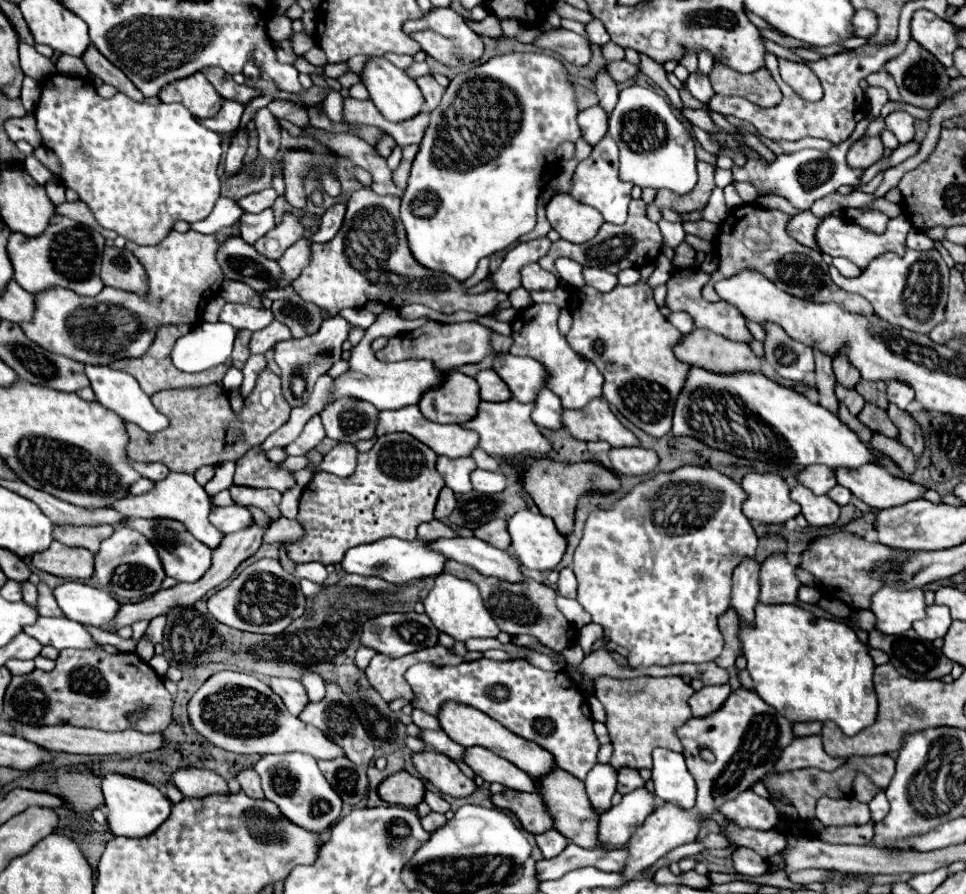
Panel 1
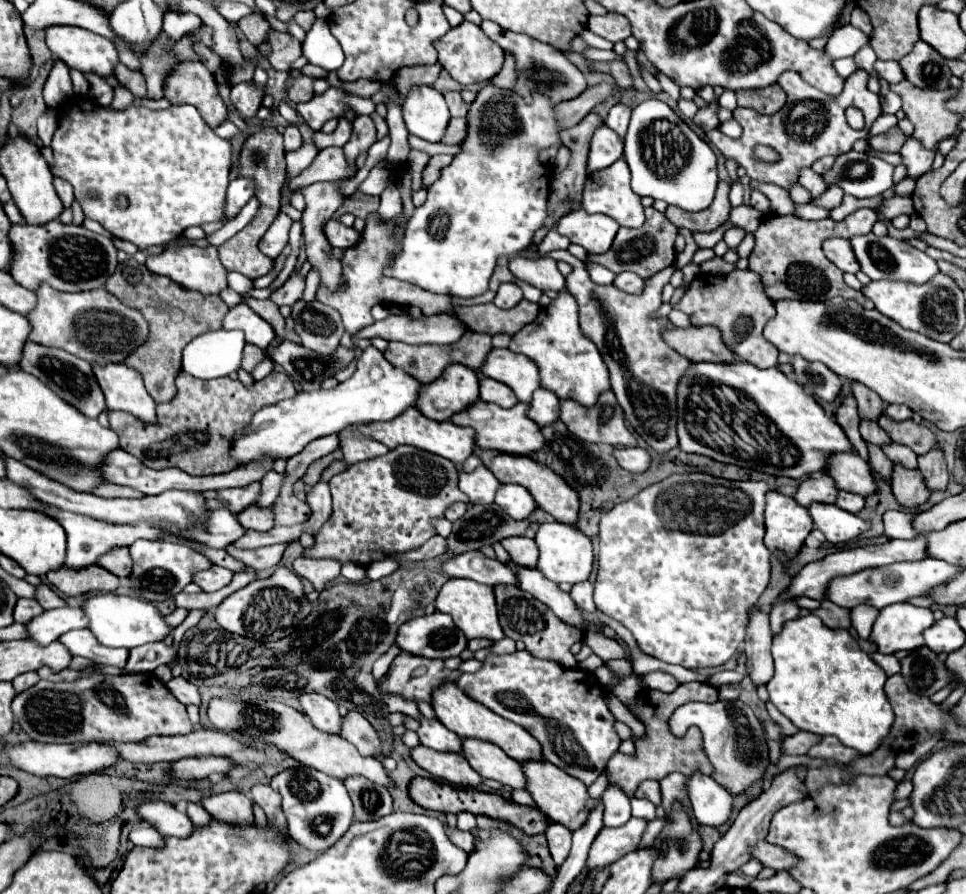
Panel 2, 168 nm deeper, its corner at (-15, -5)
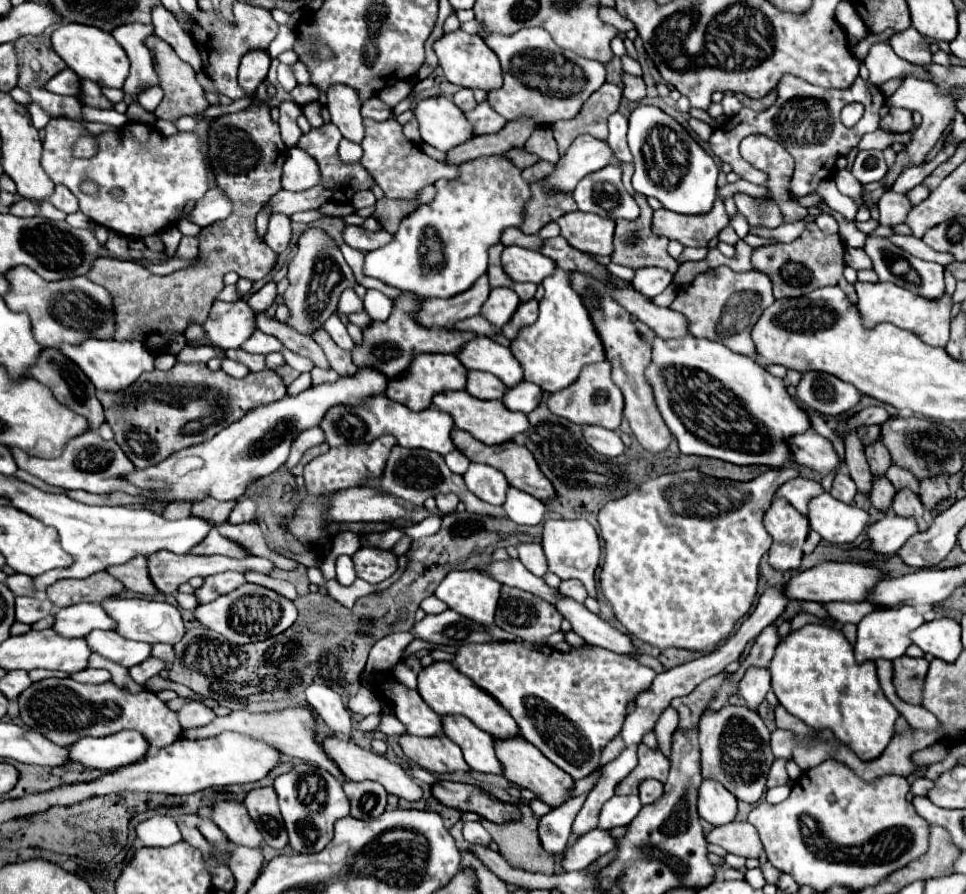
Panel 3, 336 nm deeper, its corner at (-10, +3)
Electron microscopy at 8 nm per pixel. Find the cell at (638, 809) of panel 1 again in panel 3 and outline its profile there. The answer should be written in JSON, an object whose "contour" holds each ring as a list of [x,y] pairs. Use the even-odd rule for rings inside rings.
{"contour":[[[590,830],[582,836],[578,836],[574,840],[574,844],[570,844],[564,850],[562,856],[562,868],[566,872],[572,870],[582,870],[588,864],[592,864],[594,860],[598,860],[602,854],[610,852],[614,848],[614,838],[606,832],[606,830]]]}

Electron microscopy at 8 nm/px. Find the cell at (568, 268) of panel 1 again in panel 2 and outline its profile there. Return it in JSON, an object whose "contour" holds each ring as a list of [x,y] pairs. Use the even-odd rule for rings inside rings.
{"contour":[[[587,262],[587,264],[585,264],[585,268],[589,270],[589,276],[591,276],[591,280],[593,280],[595,284],[611,284],[611,282],[613,282],[613,278],[615,278],[615,274],[613,274],[611,270],[607,270],[607,268],[599,266],[599,264]]]}

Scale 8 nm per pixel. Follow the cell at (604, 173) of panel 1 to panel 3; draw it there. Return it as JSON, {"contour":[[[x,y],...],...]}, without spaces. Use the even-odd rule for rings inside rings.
{"contour":[[[608,164],[582,178],[572,196],[580,212],[592,212],[602,218],[634,220],[640,214],[638,204],[622,186],[622,168],[618,164]]]}

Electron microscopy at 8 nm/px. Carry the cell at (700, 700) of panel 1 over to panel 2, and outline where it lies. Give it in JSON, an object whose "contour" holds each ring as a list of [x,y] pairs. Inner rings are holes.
{"contour":[[[717,700],[713,704],[687,702],[679,706],[669,718],[669,730],[677,736],[683,736],[687,728],[693,724],[699,726],[705,742],[705,754],[715,766],[713,778],[731,794],[735,796],[741,794],[745,788],[749,788],[755,780],[763,776],[763,772],[769,766],[763,730],[761,730],[761,722],[757,720],[757,716],[747,704],[743,704],[741,700],[731,700],[731,702]]]}

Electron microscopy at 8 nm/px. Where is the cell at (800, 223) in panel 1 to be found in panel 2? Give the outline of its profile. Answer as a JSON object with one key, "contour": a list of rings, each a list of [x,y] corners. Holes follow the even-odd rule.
{"contour":[[[829,238],[827,242],[823,242],[823,252],[843,272],[851,272],[851,274],[859,272],[859,264],[857,264],[855,254],[853,254],[853,250],[851,250],[847,240],[843,240],[843,238]]]}

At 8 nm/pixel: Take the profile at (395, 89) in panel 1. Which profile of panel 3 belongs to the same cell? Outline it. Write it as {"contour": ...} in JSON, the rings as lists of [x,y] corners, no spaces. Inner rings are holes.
{"contour":[[[438,96],[438,98],[426,98],[422,100],[416,108],[414,108],[414,116],[420,122],[420,134],[422,140],[442,152],[448,152],[464,142],[468,142],[470,138],[476,136],[474,132],[474,124],[470,120],[466,120],[466,114],[446,96]]]}

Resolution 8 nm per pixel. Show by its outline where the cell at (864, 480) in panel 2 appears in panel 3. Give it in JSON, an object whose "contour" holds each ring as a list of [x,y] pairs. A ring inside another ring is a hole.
{"contour":[[[806,430],[806,434],[798,434],[798,438],[790,438],[790,452],[800,466],[808,466],[816,472],[830,472],[838,468],[840,460],[834,452],[830,440],[816,434],[814,430]]]}

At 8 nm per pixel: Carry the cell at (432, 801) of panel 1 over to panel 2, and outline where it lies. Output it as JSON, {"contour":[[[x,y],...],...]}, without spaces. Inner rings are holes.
{"contour":[[[459,812],[457,814],[457,828],[459,830],[475,830],[475,816],[471,812]]]}

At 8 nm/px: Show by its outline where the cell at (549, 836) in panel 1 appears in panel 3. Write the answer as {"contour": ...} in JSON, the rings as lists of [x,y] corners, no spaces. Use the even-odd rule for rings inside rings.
{"contour":[[[584,794],[578,798],[570,798],[566,804],[560,804],[550,814],[540,818],[538,834],[540,834],[540,842],[546,852],[560,854],[566,848],[570,830],[572,830],[572,822],[574,822],[578,810],[582,808],[582,802],[585,802],[586,797],[587,795]]]}

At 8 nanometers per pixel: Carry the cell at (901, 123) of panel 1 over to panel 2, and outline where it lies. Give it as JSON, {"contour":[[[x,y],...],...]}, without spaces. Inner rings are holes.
{"contour":[[[913,136],[905,140],[899,154],[903,156],[903,164],[907,166],[907,172],[911,178],[919,178],[925,172],[929,172],[933,156],[935,156],[933,150],[923,150],[923,146],[919,146],[919,142],[915,142]]]}

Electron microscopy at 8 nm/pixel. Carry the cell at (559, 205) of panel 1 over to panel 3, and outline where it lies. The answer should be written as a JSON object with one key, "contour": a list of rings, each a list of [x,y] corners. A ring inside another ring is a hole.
{"contour":[[[570,212],[556,222],[570,246],[594,256],[610,256],[614,252],[614,220],[586,212]]]}

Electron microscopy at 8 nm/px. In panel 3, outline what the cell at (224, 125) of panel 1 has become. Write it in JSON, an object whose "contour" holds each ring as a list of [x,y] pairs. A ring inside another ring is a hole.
{"contour":[[[250,50],[242,62],[240,62],[240,72],[238,72],[238,84],[246,92],[254,92],[258,84],[266,78],[268,68],[270,68],[270,54],[266,50]]]}

